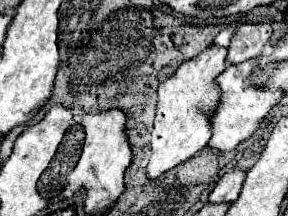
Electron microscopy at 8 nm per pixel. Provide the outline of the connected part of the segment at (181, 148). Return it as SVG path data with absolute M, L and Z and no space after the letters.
M210 45L198 57L182 63L178 71L158 85L158 105L156 117L152 125L150 147L152 155L146 167L146 177L156 181L162 173L172 167L184 163L194 153L206 147L210 141L210 123L206 123L206 115L202 115L202 107L210 111L214 103L218 103L218 87L214 87L214 79L226 69L226 49Z

